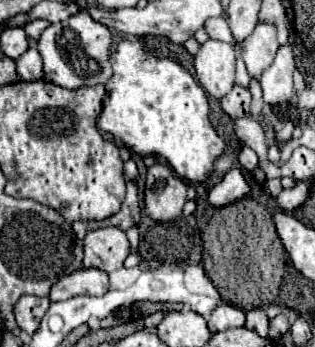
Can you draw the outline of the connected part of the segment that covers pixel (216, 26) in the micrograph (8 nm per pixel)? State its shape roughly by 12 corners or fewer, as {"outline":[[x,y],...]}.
{"outline":[[223,17],[210,18],[206,30],[210,38],[236,44],[228,22]]}

